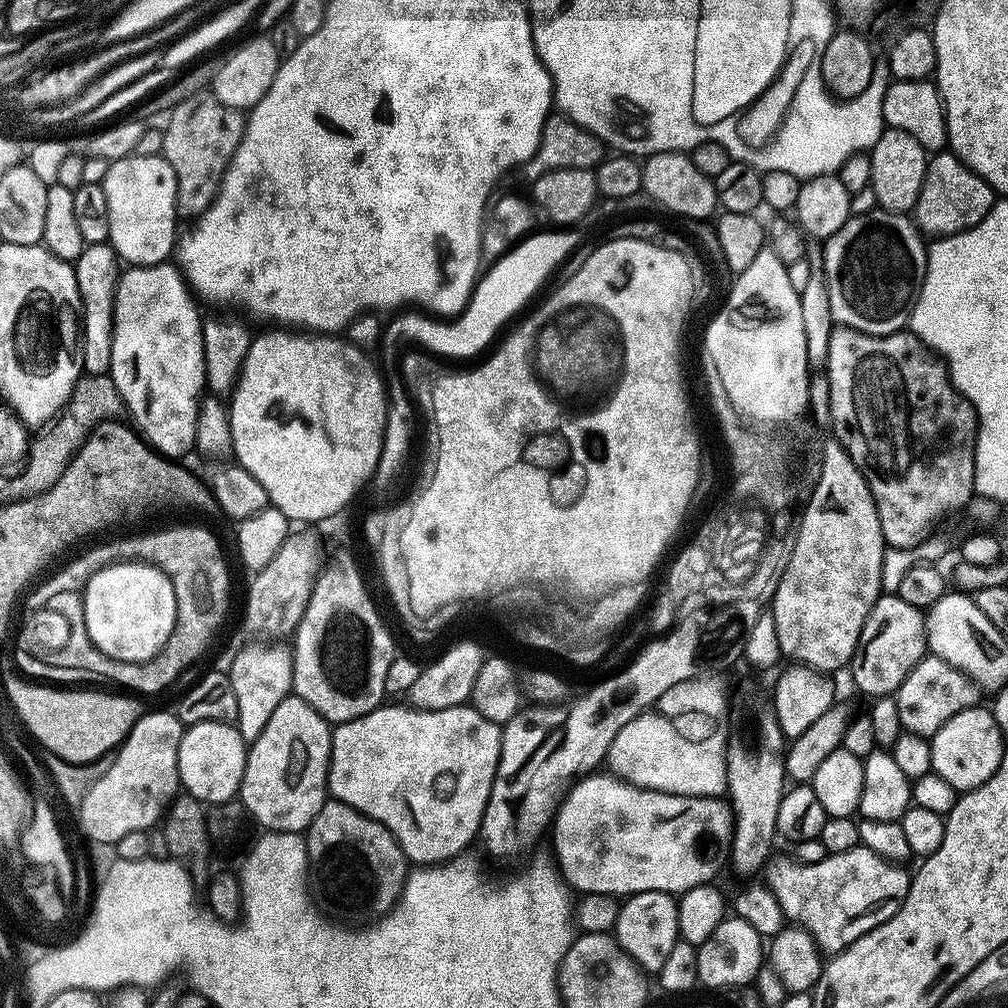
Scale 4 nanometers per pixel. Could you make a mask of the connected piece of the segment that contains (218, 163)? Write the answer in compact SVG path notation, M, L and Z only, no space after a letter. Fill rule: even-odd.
M205 90L186 98L171 112L167 113L168 125L163 125L164 150L163 158L170 162L174 170L176 179L176 215L181 221L195 221L203 212L216 201L217 194L220 193L220 183L224 181L224 172L228 169L228 164L232 161L232 156L238 150L238 146L244 137L244 125L246 116L241 109L226 106L211 91Z

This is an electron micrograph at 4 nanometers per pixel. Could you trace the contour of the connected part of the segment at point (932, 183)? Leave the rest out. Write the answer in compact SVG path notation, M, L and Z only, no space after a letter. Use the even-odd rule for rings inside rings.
M937 152L929 159L920 197L914 209L914 220L925 233L933 232L933 237L953 236L956 232L965 232L982 222L982 218L992 211L992 205L997 199L997 193L992 191L991 186L970 171L953 152Z

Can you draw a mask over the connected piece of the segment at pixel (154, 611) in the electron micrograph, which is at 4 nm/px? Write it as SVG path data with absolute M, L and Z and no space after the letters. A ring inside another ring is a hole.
M113 562L98 569L84 585L82 599L88 637L110 660L126 664L153 660L178 626L174 586L162 569L149 562Z

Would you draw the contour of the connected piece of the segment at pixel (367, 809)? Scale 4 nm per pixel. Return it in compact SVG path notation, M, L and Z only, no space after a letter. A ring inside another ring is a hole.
M385 703L375 708L370 714L359 716L353 720L347 720L345 724L337 724L332 728L332 757L328 763L328 792L331 799L340 800L343 804L350 805L362 815L372 820L377 820L382 826L386 826L392 832L392 837L400 843L400 849L404 851L409 861L416 866L440 866L445 862L451 862L468 848L471 840L475 841L480 835L480 823L486 810L486 802L492 793L494 778L500 762L500 751L502 750L501 725L495 724L486 718L477 708L461 706L457 708L432 710L417 708L404 704Z

